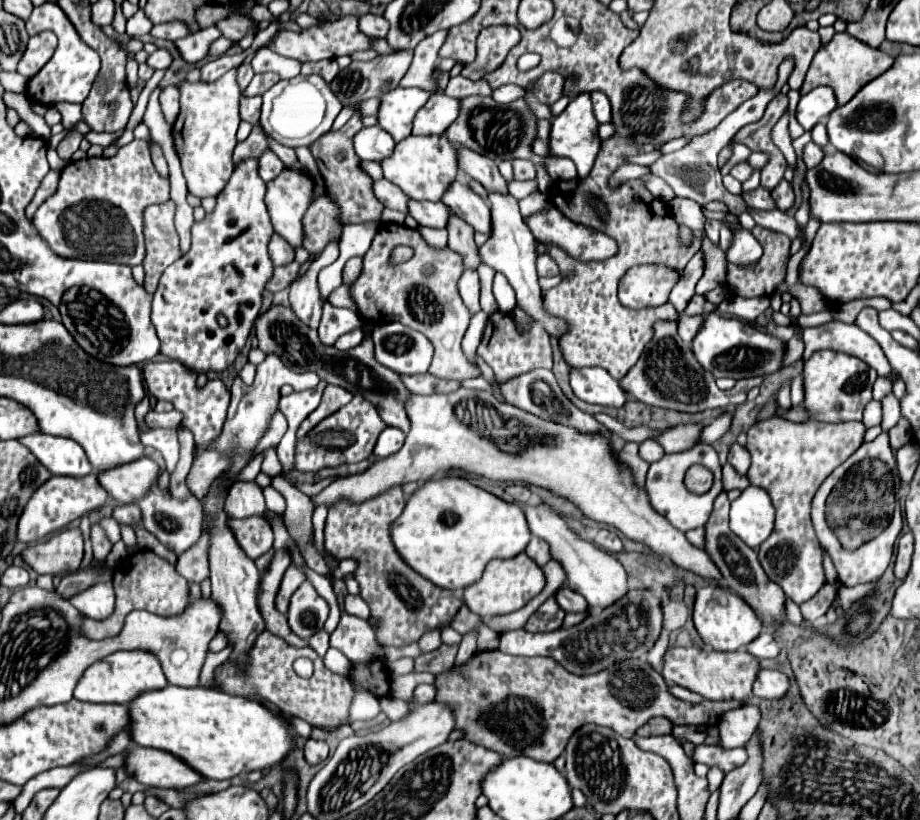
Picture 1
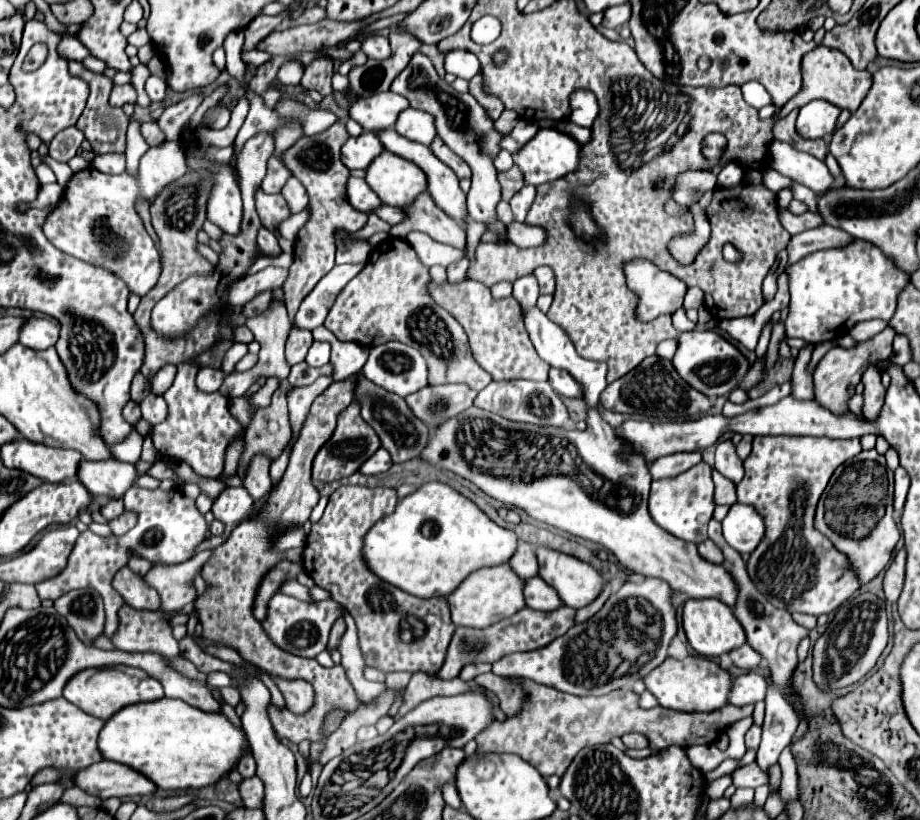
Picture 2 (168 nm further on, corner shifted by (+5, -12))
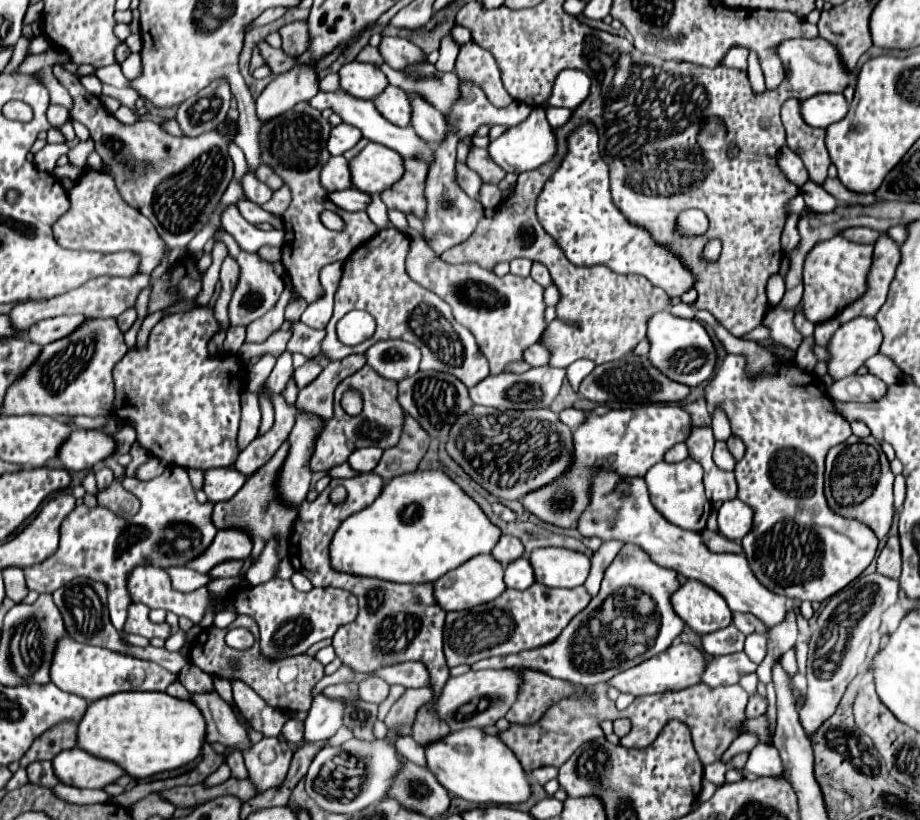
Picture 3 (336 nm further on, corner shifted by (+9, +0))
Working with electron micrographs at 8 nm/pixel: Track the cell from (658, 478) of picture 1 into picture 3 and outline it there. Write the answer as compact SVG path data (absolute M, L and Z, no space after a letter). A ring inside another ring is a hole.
M691 458L677 462L677 464L659 462L645 474L645 482L649 486L653 506L671 524L675 524L683 530L693 530L693 532L701 532L705 528L705 522L707 522L713 506L707 500L705 490L703 490L703 468L701 468L701 464L693 462Z

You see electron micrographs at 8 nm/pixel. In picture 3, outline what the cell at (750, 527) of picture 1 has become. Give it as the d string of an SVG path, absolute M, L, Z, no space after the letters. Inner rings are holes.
M739 498L723 502L719 510L719 534L729 540L741 540L751 530L753 512Z

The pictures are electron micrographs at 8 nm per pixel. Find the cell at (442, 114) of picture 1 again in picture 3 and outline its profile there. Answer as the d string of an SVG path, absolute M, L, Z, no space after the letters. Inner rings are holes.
M387 86L381 94L377 94L377 98L373 98L373 104L391 124L409 126L409 100L401 88Z

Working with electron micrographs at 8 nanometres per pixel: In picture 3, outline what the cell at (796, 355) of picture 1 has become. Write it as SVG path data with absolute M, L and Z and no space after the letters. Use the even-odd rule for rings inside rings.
M731 436L731 438L727 440L727 446L729 446L731 456L739 462L739 460L743 458L743 454L745 454L745 446L743 446L743 442L741 442L737 436Z

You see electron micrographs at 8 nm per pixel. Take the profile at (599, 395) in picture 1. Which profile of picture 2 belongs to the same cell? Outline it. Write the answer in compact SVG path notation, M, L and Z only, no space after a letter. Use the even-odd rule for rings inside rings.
M551 368L549 380L551 380L551 386L557 394L561 394L565 398L583 398L583 384L577 382L567 370Z

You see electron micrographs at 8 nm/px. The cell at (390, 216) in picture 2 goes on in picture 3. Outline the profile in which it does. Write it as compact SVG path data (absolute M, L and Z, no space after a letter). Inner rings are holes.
M347 188L347 190L337 190L337 192L329 192L327 194L329 200L347 212L355 212L355 210L365 210L371 202L371 196L365 192L359 192L355 188Z

